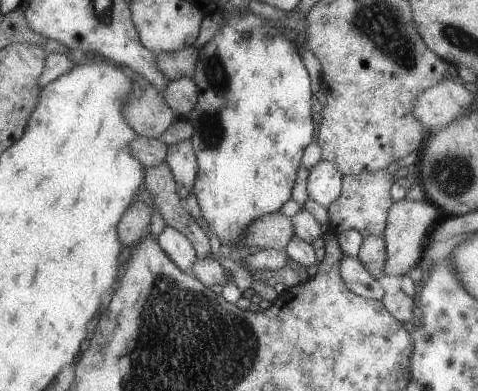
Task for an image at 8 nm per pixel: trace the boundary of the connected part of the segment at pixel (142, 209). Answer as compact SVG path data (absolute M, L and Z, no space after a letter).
M139 200L126 208L118 222L118 235L123 247L134 247L143 240L143 236L150 234L152 214L152 208Z

